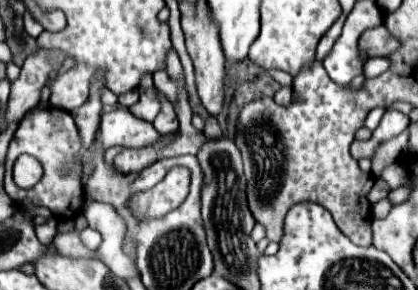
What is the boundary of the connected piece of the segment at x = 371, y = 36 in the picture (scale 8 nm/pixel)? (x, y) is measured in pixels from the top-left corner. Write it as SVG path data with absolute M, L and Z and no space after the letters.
M378 25L378 27L366 29L360 35L358 47L366 51L368 57L390 57L394 51L398 51L400 45L398 45L398 39L394 39L384 25Z

